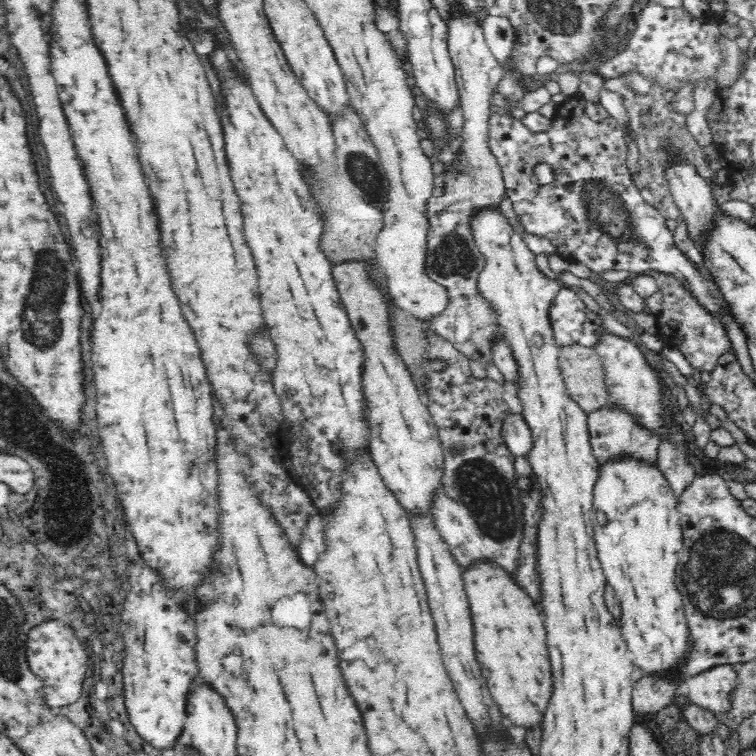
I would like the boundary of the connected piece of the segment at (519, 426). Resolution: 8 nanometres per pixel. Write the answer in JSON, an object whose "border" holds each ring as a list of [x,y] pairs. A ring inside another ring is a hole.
{"border":[[[512,414],[506,418],[502,433],[509,449],[516,457],[528,458],[532,454],[532,449],[535,449],[535,436],[522,414]]]}

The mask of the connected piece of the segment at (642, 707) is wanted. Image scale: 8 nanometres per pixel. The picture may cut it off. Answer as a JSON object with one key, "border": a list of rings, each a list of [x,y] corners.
{"border":[[[641,677],[634,682],[631,692],[631,703],[638,718],[650,720],[660,710],[673,702],[675,686],[667,684],[664,680],[652,680],[652,677]]]}

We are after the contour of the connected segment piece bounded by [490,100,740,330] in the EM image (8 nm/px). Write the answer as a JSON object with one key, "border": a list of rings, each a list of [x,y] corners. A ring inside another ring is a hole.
{"border":[[[578,100],[568,108],[562,106],[562,112],[554,121],[550,132],[534,133],[524,127],[519,120],[500,116],[494,111],[491,120],[492,154],[499,159],[503,167],[504,180],[507,187],[507,199],[516,213],[517,220],[524,232],[549,238],[559,248],[559,256],[567,261],[580,261],[593,272],[602,274],[609,270],[629,270],[642,274],[647,270],[657,270],[677,278],[694,300],[704,308],[709,317],[713,318],[725,330],[726,324],[722,316],[731,316],[740,325],[739,316],[734,307],[727,301],[719,283],[706,267],[700,270],[696,262],[684,255],[674,243],[674,234],[666,225],[666,219],[658,210],[648,206],[641,193],[634,186],[627,167],[628,149],[624,134],[616,118],[612,118],[602,105],[594,105],[586,100]],[[546,164],[552,171],[553,179],[542,184],[537,178],[535,168]]]}

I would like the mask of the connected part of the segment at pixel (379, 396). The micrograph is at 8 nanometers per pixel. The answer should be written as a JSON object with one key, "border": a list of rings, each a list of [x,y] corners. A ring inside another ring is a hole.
{"border":[[[364,265],[333,266],[337,286],[344,298],[344,304],[348,306],[348,314],[352,318],[352,326],[356,326],[356,332],[364,344],[364,350],[368,354],[368,374],[364,376],[364,382],[368,382],[368,399],[370,399],[370,423],[374,426],[374,436],[371,438],[371,460],[378,469],[382,481],[390,492],[394,493],[397,501],[408,511],[410,518],[420,520],[428,517],[435,522],[434,504],[438,500],[439,492],[444,486],[446,467],[446,449],[439,437],[438,427],[434,417],[428,411],[426,403],[417,394],[412,377],[408,376],[408,369],[404,368],[401,359],[390,349],[393,342],[392,334],[389,334],[389,322],[386,322],[384,314],[384,297],[380,296],[380,289],[372,288],[365,280]]]}

